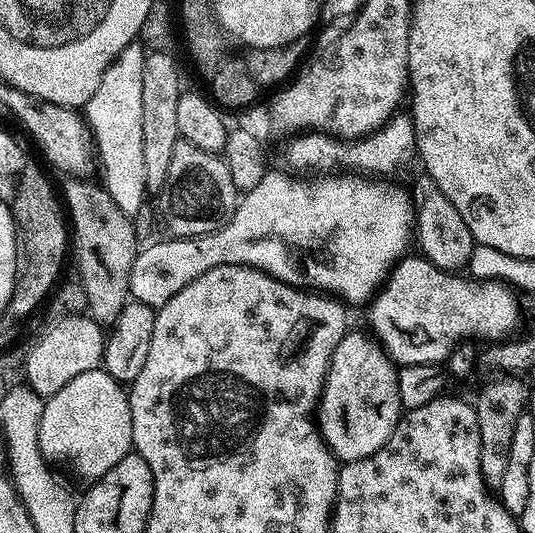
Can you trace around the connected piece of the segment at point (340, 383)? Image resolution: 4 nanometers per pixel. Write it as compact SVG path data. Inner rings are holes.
M348 330L330 359L330 369L326 371L326 384L322 388L320 407L316 412L317 423L331 452L342 462L368 458L368 454L376 454L376 450L380 450L380 446L388 442L403 415L398 368L394 361L373 335L365 336L362 332Z

